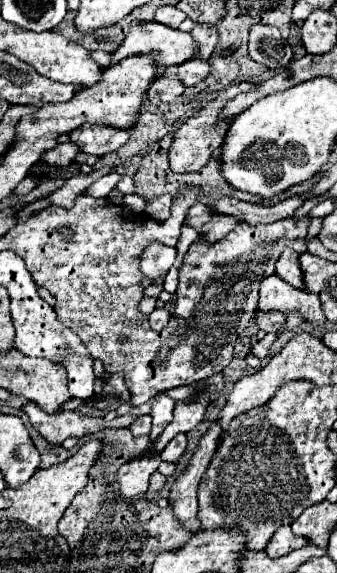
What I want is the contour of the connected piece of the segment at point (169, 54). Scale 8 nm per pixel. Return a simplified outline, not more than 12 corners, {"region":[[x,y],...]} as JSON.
{"region":[[156,21],[134,23],[112,63],[156,51],[158,67],[194,59],[190,33]]}

